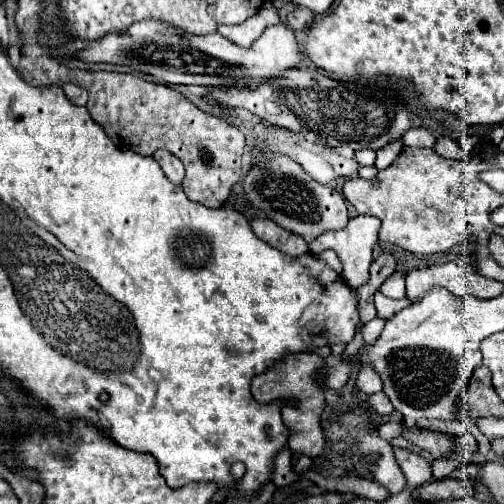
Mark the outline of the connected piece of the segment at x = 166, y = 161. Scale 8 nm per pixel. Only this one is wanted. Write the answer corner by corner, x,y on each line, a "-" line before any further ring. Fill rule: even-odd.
158,151
158,153
156,153
156,161
160,163
164,175
166,175
172,183
176,183
176,185
182,183
184,179
184,165
182,165
172,153
168,153
168,151

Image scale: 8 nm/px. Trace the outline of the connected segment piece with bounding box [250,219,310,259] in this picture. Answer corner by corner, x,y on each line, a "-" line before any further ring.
252,219
250,227
254,231
254,235
262,241
266,241
268,245
272,245
274,249
298,259
300,255
310,253
306,241
298,235
292,235
288,231
284,231
282,227
278,227
276,223
268,221
268,219

